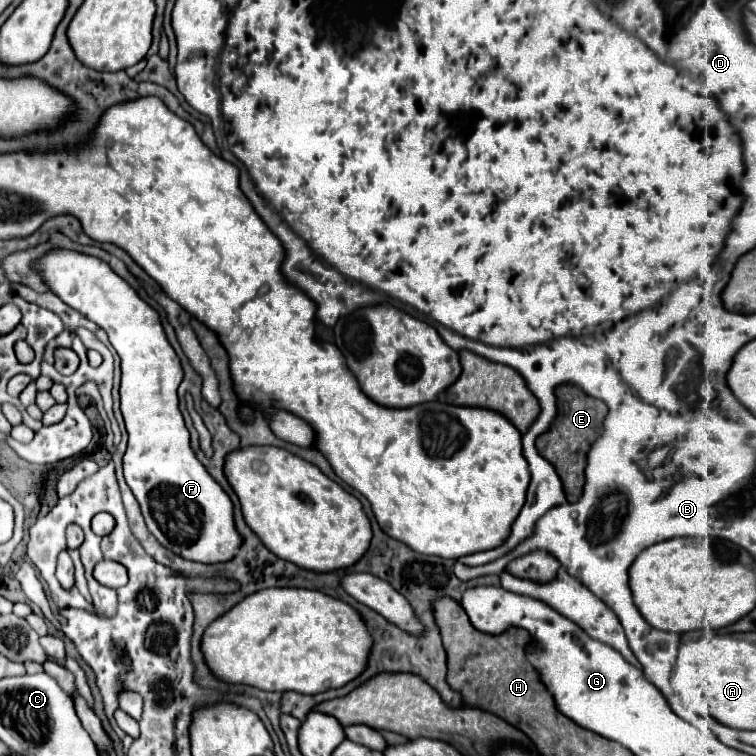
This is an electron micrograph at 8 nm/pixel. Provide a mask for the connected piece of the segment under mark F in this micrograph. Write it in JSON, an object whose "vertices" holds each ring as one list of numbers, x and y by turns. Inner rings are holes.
{"vertices":[[52,250,36,262,36,268,62,302,106,330,122,360,120,408,130,436,124,454,124,478,140,504,148,530,180,558,202,564,232,560,242,546,242,536,234,524,234,504,190,448,190,432,184,426,176,396,184,372,166,340,158,312,94,256]]}

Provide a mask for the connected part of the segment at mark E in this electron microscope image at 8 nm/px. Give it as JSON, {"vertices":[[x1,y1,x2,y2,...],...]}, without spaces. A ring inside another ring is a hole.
{"vertices":[[574,384,558,386,556,396,558,396,558,416,556,416,552,428,536,440,536,448,546,460,552,462,558,476,562,476,562,484,564,484,568,502,576,502,582,496,582,488,586,482,584,470,586,470,588,450,596,442,596,438,602,434,602,422,606,418,608,408,602,400,590,398,588,394,582,392,582,388,578,388],[576,450,578,450,578,464,576,464]]}

